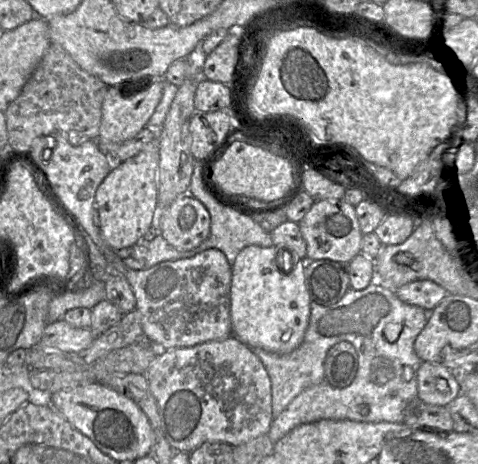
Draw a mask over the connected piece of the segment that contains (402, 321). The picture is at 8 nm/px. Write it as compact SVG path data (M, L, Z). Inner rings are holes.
M376 277L365 289L349 288L334 305L324 306L311 300L310 320L303 341L290 353L277 354L250 347L261 360L271 381L273 421L267 435L272 445L296 426L322 419L403 423L404 408L417 397L417 373L422 363L414 351L414 341L426 325L431 311L401 301L395 290ZM341 341L354 346L358 355L358 369L349 386L336 388L325 381L324 362L328 350Z

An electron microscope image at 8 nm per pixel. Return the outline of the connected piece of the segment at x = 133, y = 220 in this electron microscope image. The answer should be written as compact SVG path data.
M155 138L136 156L111 170L95 194L100 219L100 233L113 250L134 246L150 227L159 227L157 169L159 141Z

